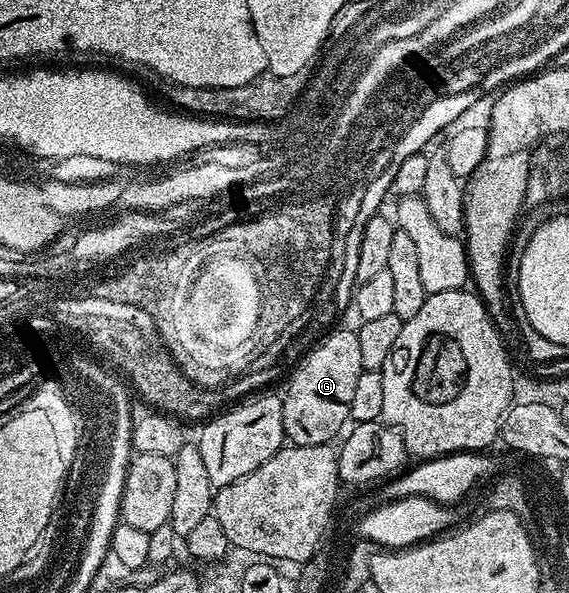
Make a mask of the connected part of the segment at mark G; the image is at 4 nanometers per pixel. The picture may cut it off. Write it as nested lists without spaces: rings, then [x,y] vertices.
[[[341,328],[330,336],[322,335],[288,373],[289,385],[281,396],[286,441],[293,446],[330,443],[332,436],[346,427],[351,397],[362,370],[356,331]]]

